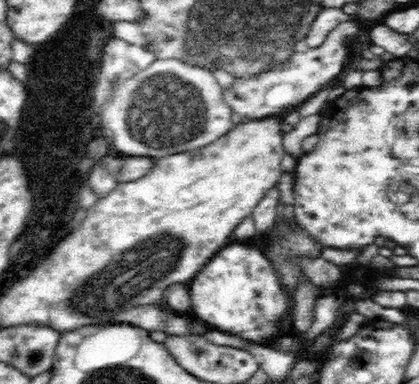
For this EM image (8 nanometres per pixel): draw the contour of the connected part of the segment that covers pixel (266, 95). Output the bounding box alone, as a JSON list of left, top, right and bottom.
[223,17,359,119]

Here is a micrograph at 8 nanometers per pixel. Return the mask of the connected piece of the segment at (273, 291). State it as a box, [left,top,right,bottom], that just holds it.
[189,240,286,345]

